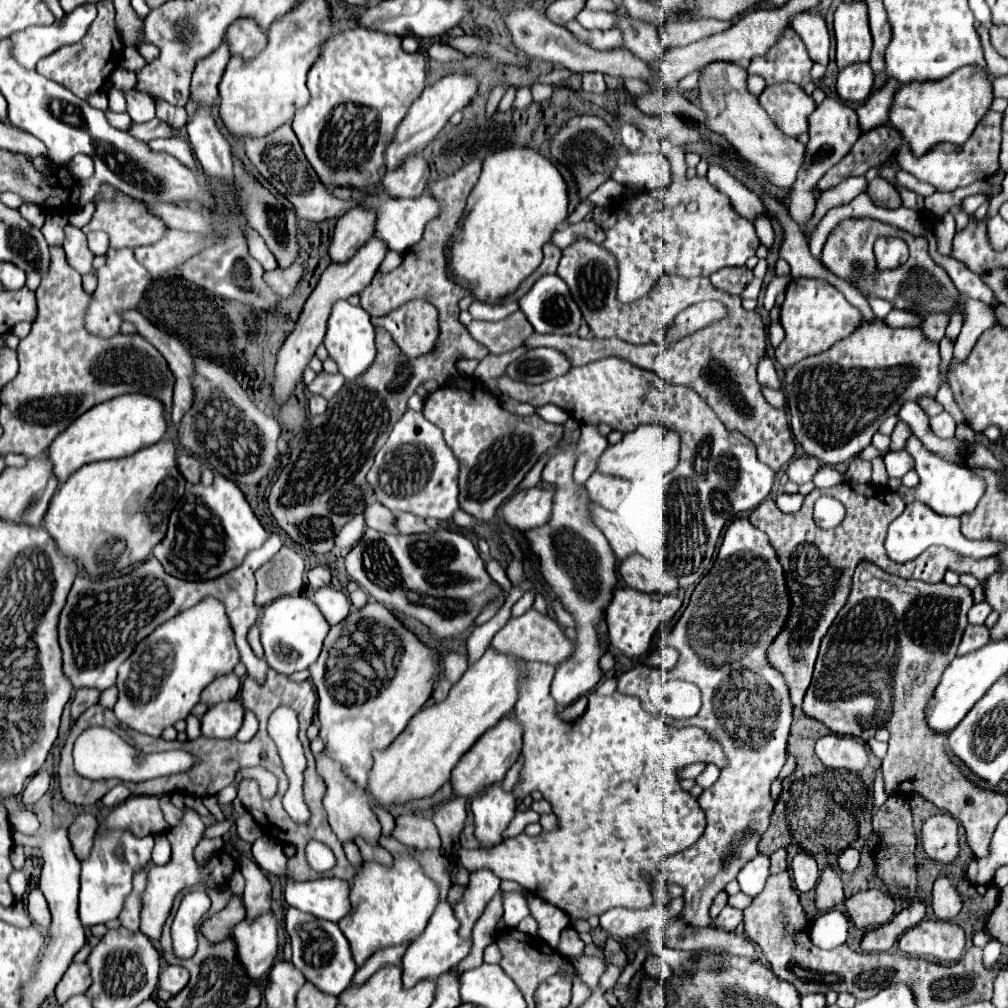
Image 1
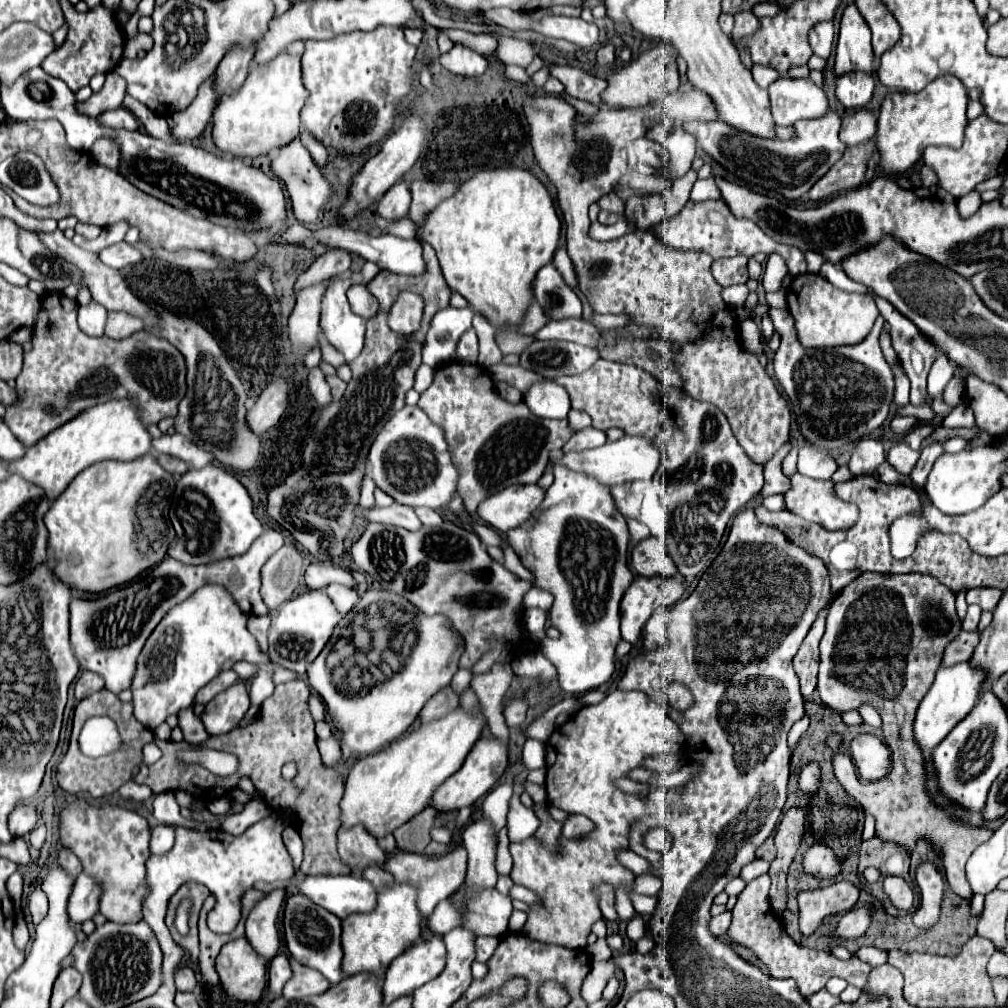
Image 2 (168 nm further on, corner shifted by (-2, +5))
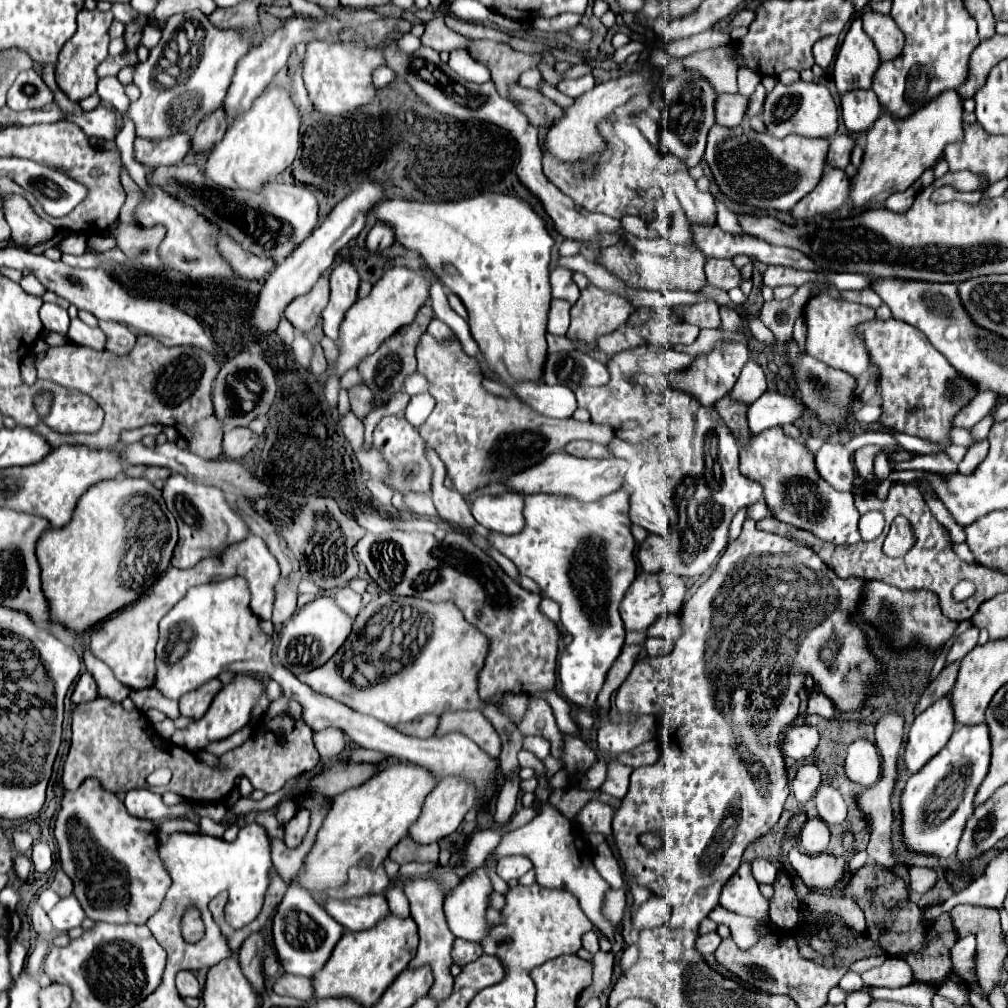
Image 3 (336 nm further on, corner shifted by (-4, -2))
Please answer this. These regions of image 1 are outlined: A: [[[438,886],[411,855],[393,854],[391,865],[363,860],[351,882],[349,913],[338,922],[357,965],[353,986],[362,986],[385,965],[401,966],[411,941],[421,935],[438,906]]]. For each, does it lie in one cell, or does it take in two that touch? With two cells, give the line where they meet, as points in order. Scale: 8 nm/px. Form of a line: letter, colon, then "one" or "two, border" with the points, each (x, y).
A: two, border (410, 942), (407, 940), (401, 944), (380, 948), (357, 968)

